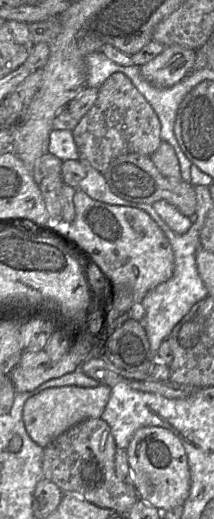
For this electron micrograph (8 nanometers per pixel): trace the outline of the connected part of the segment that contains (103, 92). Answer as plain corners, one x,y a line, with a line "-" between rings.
123,73
112,74
98,90
96,102
73,130
73,138
81,156
100,173
104,173
114,159
127,153
151,157
161,144
161,124
149,102

